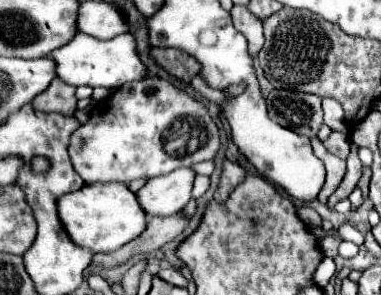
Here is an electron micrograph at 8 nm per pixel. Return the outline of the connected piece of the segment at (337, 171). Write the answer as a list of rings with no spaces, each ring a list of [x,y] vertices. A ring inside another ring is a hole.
[[[314,137],[314,139],[312,139],[312,147],[314,147],[316,157],[320,157],[320,159],[324,161],[326,171],[328,171],[328,175],[326,175],[326,183],[324,183],[324,187],[322,187],[320,195],[318,195],[318,201],[320,201],[320,203],[326,203],[326,201],[328,201],[328,197],[336,191],[338,183],[342,181],[342,177],[344,177],[344,173],[346,173],[346,163],[344,163],[342,159],[338,159],[336,155],[328,153],[328,151],[326,151],[326,147],[322,145],[322,141],[320,141],[318,137]]]

